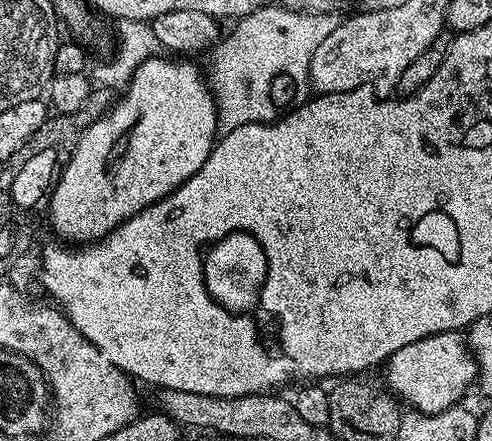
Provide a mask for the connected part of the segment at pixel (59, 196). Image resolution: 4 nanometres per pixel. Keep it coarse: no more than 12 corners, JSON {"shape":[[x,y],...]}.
{"shape":[[148,58],[77,139],[47,203],[101,241],[219,137],[193,60]]}

